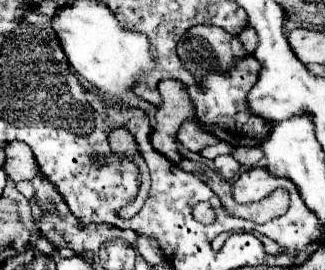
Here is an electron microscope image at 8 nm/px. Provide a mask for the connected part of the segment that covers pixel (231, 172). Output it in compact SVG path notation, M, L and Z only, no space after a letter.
M219 155L219 157L215 159L215 169L217 169L217 173L219 173L221 177L225 177L225 179L233 179L233 177L237 175L239 167L241 167L241 165L239 165L231 155Z

